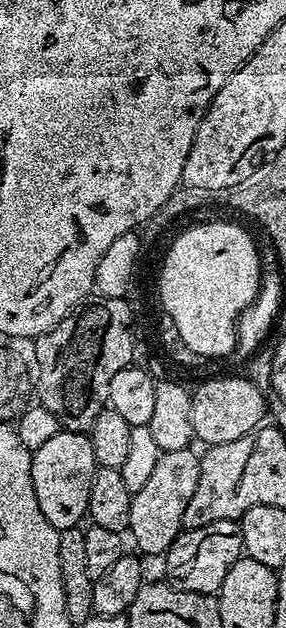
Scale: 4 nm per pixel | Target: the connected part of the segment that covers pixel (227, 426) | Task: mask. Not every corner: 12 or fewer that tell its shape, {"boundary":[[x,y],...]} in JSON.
{"boundary":[[241,374],[193,388],[195,440],[253,435],[264,391]]}

